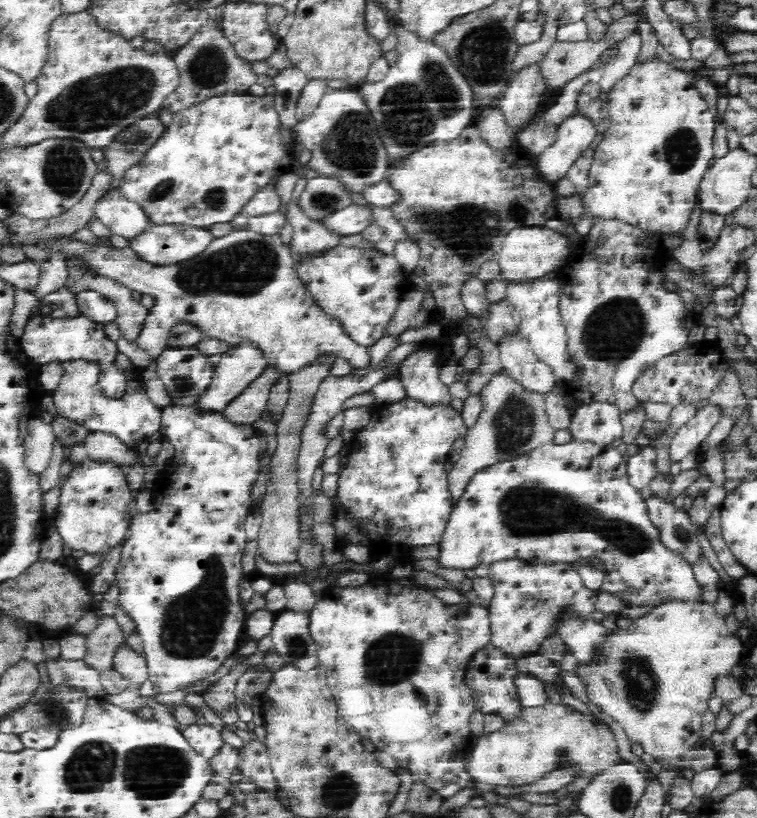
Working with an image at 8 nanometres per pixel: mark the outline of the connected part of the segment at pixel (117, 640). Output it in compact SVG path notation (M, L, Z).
M114 616L100 617L97 628L85 636L86 654L83 661L98 672L112 669L113 656L120 645L126 644L123 632Z

